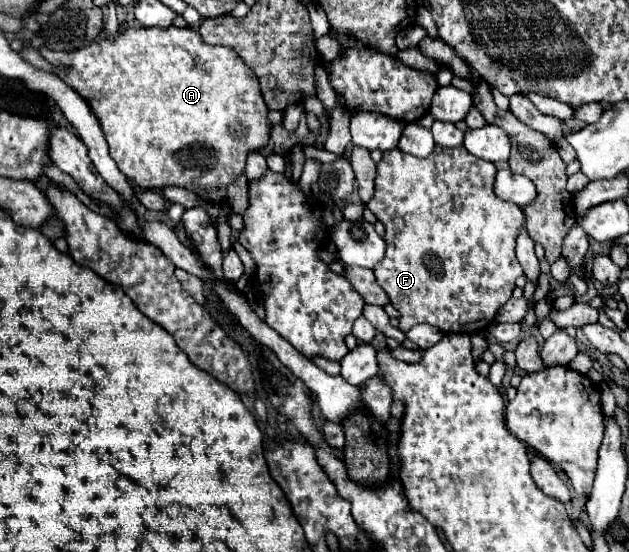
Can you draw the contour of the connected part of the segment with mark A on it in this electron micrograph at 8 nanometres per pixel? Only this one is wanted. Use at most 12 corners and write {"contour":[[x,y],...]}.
{"contour":[[191,28],[39,48],[141,188],[223,204],[259,80]]}

